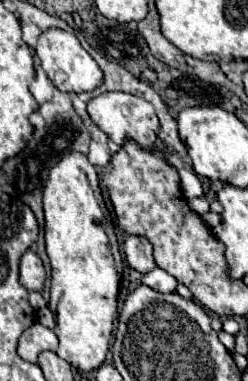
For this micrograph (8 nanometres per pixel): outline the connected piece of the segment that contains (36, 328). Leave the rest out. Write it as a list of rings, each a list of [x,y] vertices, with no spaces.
[[[35,322],[21,334],[17,352],[23,360],[35,364],[39,352],[43,352],[43,350],[57,350],[57,336],[53,330]]]

